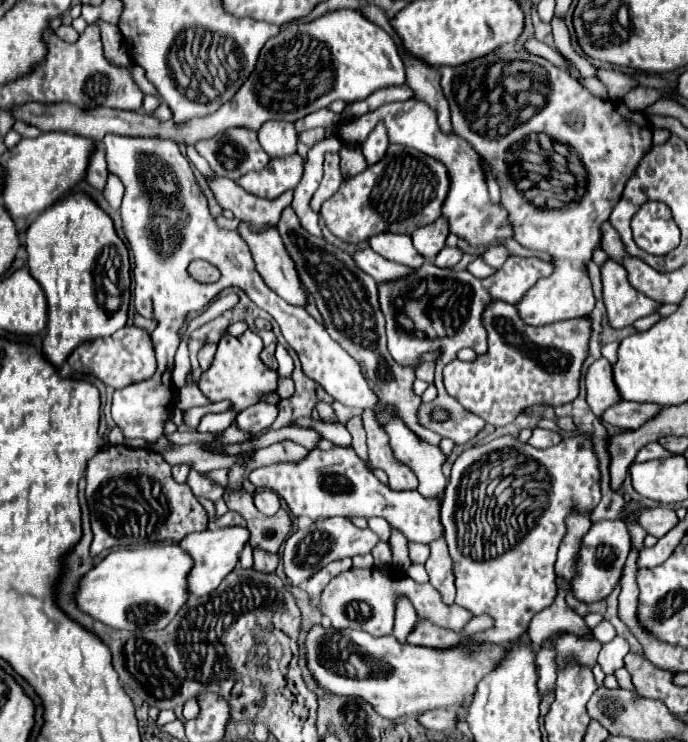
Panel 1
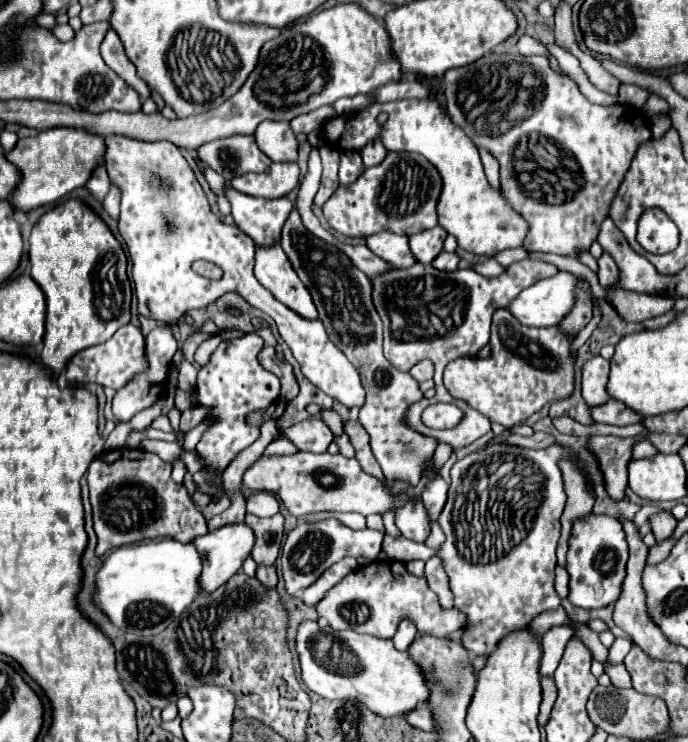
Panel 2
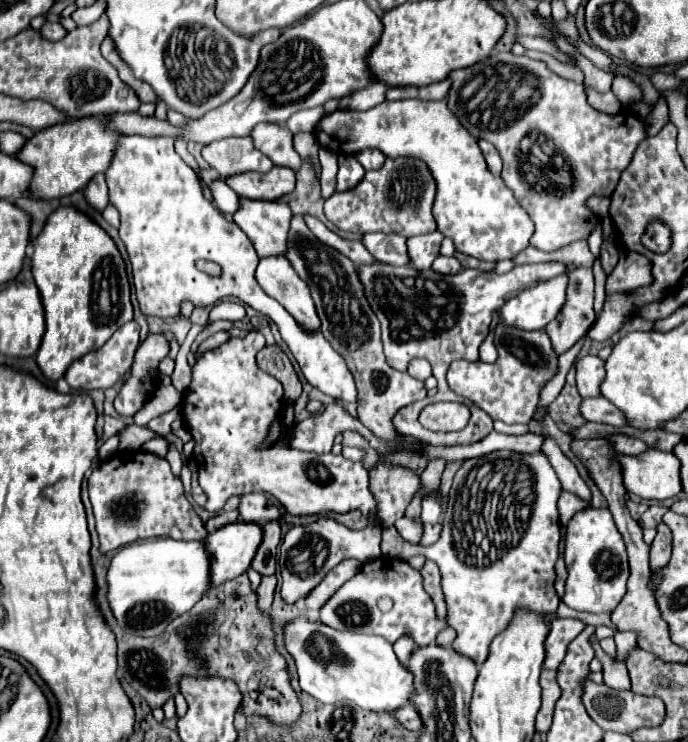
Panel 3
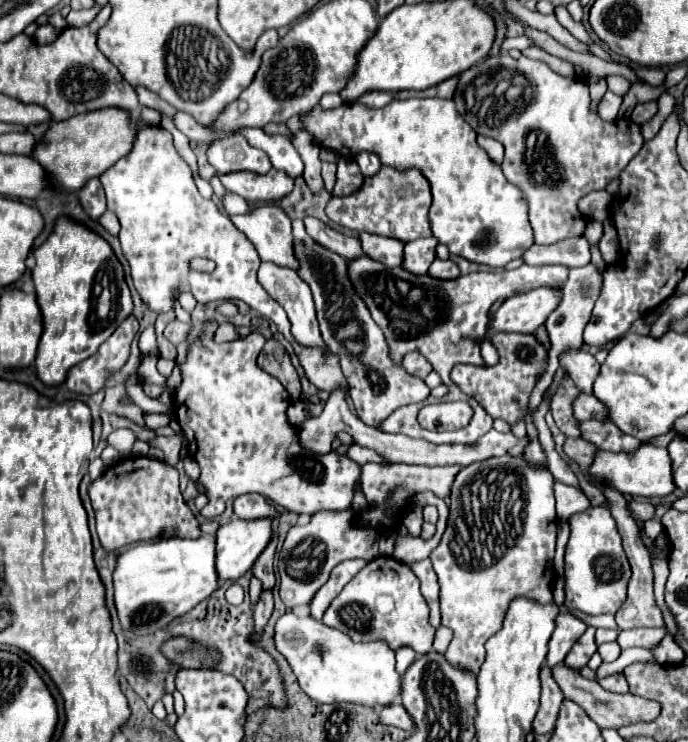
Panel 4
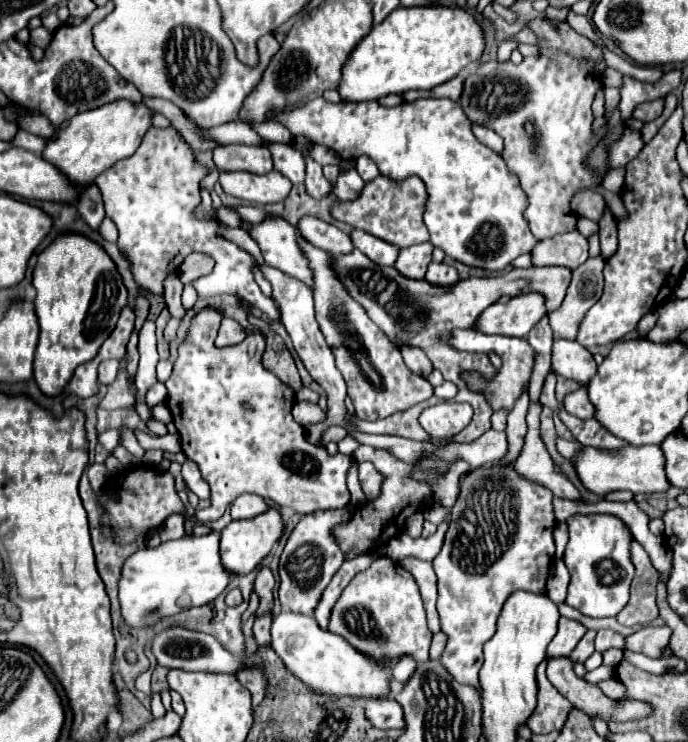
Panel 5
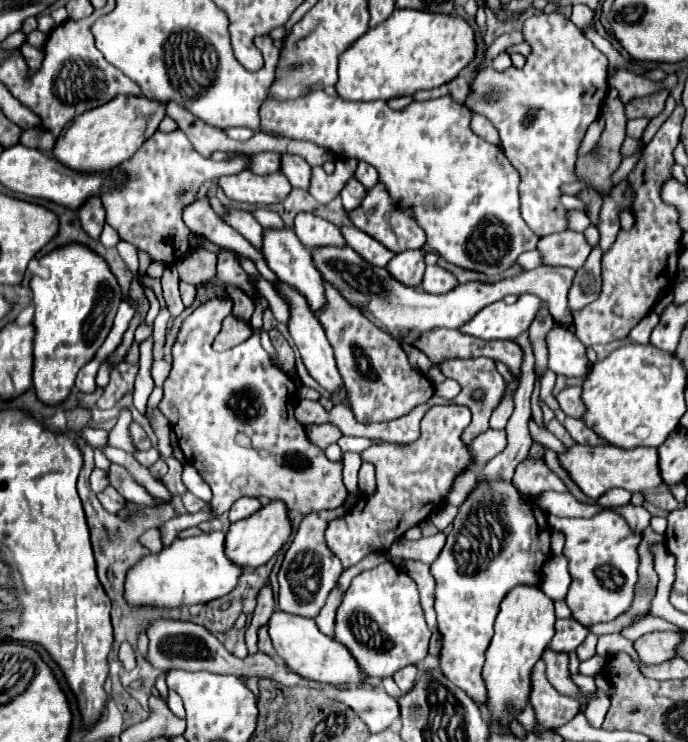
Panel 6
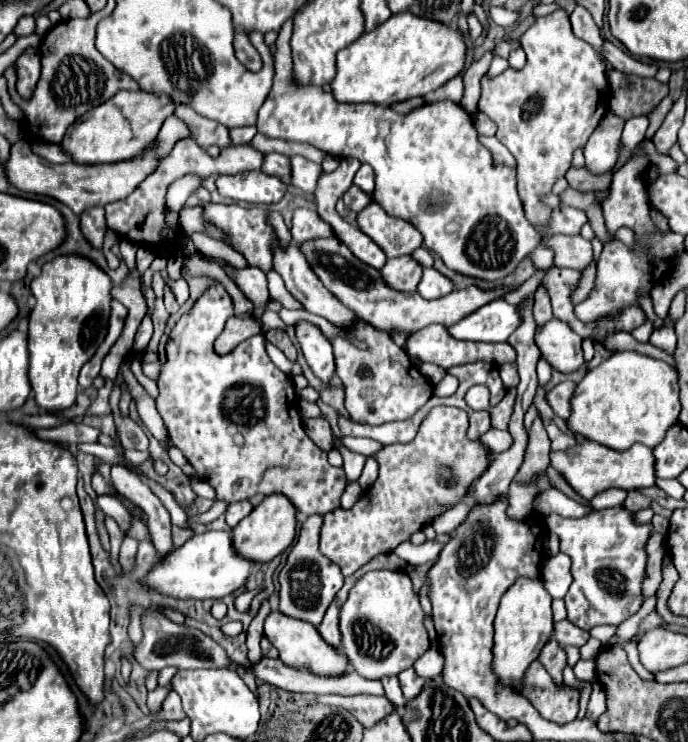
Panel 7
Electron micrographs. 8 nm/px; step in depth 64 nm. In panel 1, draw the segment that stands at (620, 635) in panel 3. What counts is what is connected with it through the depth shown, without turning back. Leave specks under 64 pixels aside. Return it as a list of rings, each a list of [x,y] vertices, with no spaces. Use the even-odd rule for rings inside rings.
[[[616,636],[610,644],[604,644],[598,656],[598,664],[602,666],[604,674],[614,674],[614,670],[624,666],[624,656],[628,654],[628,642]]]

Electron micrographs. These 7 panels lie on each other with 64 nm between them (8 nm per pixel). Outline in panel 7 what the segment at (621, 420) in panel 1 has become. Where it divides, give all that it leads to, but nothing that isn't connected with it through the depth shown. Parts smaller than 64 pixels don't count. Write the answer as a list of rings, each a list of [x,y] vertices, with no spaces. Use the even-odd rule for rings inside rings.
[[[564,380],[560,382],[556,388],[546,392],[546,402],[548,406],[554,410],[556,416],[560,416],[562,420],[566,420],[570,416],[570,396],[572,390],[576,388],[576,384],[572,380]]]

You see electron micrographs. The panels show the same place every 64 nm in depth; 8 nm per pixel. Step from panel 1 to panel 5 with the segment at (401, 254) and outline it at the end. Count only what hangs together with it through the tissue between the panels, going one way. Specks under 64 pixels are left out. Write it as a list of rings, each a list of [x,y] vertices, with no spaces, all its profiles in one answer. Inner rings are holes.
[[[352,230],[350,240],[352,240],[354,248],[364,252],[372,262],[384,264],[384,266],[392,266],[398,258],[398,252],[400,252],[396,246],[392,246],[384,240],[378,240],[372,234],[362,232],[362,230]]]

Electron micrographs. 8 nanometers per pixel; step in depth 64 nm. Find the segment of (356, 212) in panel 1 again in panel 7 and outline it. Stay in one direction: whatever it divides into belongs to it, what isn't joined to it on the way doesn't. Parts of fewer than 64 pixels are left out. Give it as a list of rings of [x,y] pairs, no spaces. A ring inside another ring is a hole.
[[[376,202],[358,214],[358,228],[370,236],[388,258],[412,254],[422,244],[422,236],[412,224],[388,216]]]

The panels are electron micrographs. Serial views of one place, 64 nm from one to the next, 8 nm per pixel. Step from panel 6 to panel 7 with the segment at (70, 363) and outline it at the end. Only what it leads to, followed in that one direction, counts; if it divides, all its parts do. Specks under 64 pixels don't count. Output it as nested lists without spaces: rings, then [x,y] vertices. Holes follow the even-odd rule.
[[[58,256],[44,266],[36,280],[32,280],[36,306],[28,318],[28,376],[34,400],[40,408],[58,412],[76,402],[78,372],[108,332],[110,290],[112,280],[92,260],[82,256]]]

